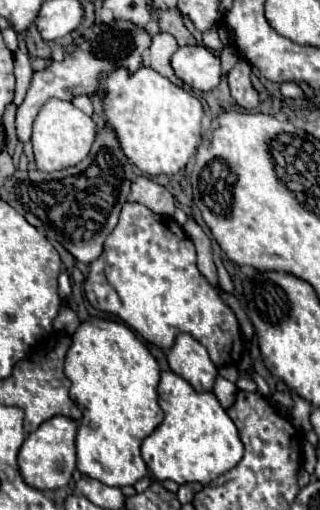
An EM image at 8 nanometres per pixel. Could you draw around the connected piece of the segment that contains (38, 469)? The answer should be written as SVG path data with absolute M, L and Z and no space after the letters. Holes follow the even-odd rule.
M53 416L51 420L43 422L35 432L27 436L19 452L19 468L25 482L37 490L55 490L65 486L73 474L73 454L75 454L75 434L77 422L67 416ZM63 460L65 468L59 472L55 466Z

